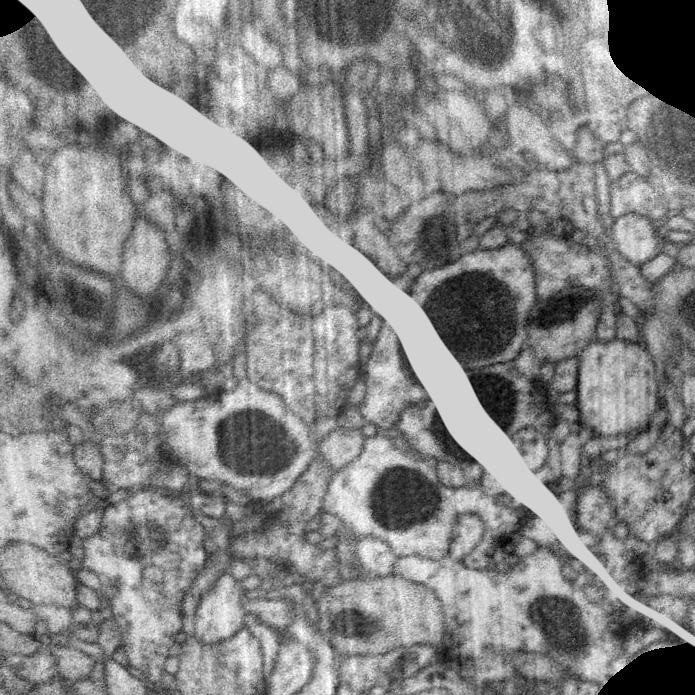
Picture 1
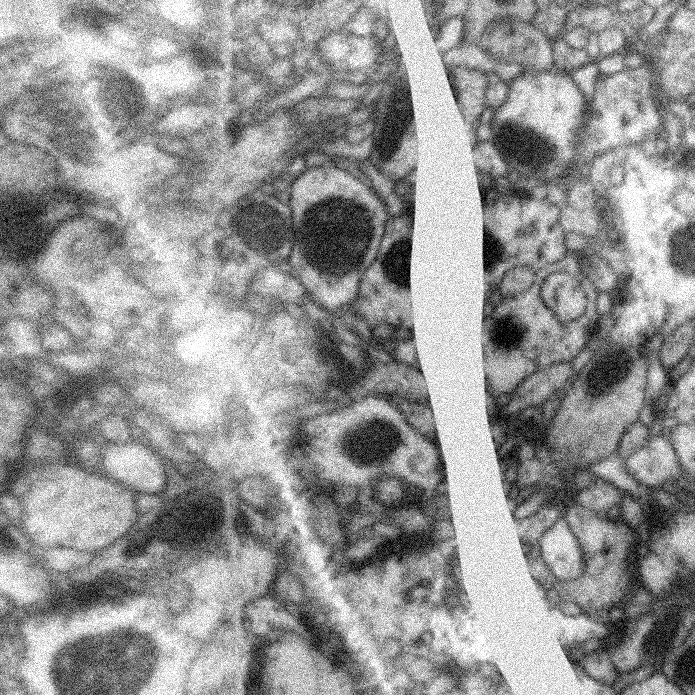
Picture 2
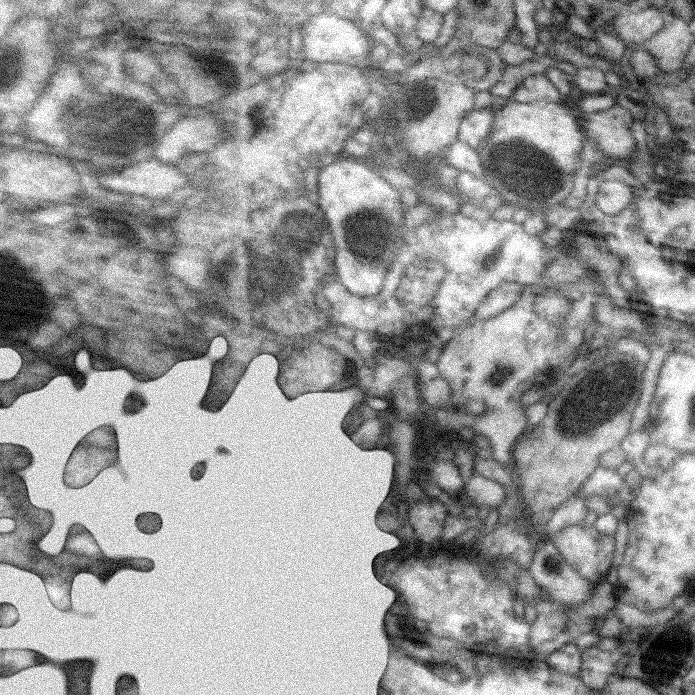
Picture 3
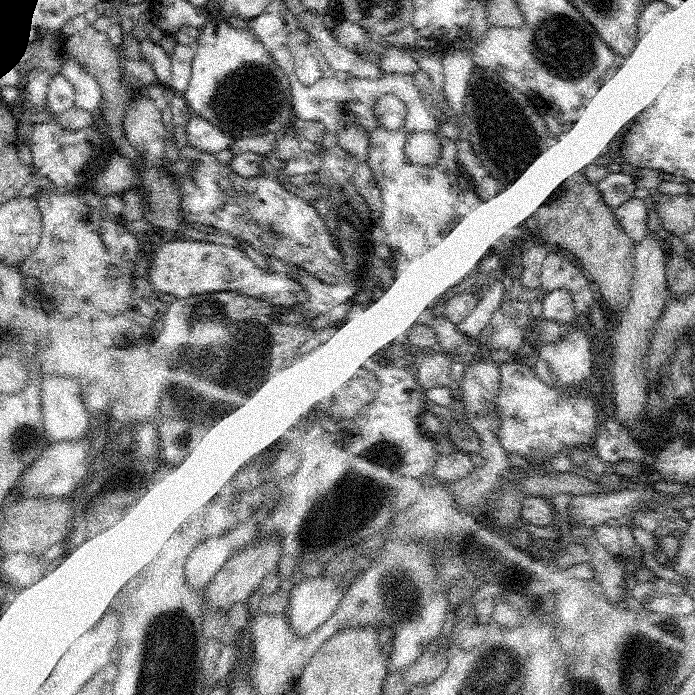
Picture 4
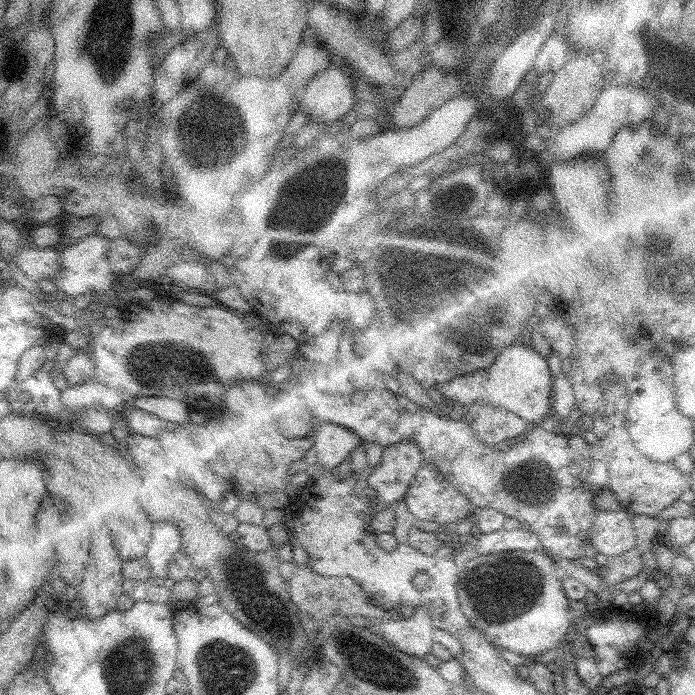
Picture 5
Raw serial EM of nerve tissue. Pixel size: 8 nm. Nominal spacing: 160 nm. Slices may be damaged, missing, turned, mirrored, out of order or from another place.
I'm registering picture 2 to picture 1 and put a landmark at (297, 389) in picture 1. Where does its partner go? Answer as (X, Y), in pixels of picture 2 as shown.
(326, 384)

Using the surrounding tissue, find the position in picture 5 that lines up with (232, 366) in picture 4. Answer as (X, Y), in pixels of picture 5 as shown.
(428, 274)

